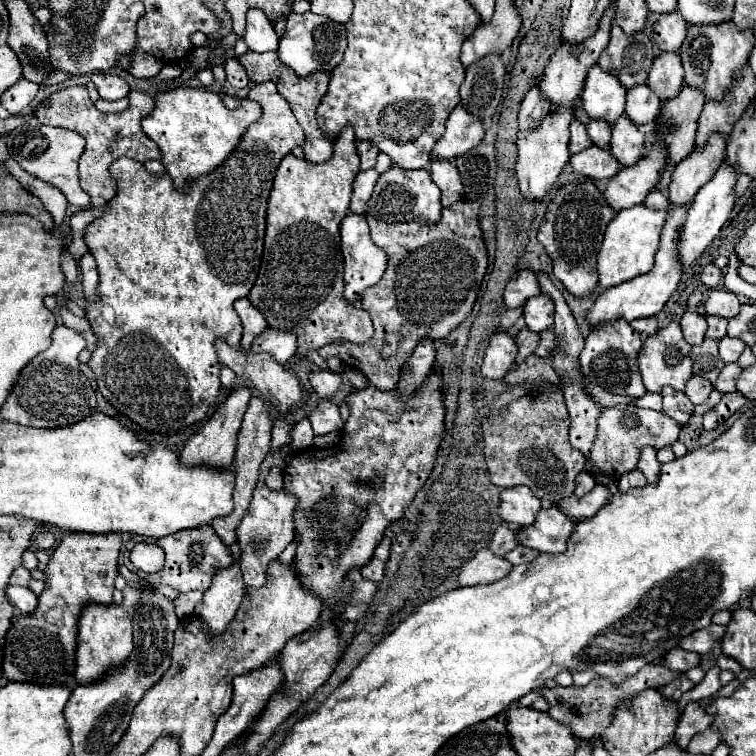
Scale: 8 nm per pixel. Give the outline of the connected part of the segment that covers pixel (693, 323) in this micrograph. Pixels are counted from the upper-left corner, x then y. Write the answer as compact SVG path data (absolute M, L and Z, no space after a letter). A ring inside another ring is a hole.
M694 311L684 313L684 317L680 319L680 327L684 333L684 339L690 345L698 345L704 341L704 333L706 333L706 317Z

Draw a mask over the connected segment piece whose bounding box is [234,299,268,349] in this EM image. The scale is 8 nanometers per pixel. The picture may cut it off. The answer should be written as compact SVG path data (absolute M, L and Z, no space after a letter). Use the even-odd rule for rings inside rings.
M238 299L238 301L234 303L234 309L236 309L236 313L238 313L240 321L242 321L242 327L244 327L240 345L242 345L244 349L250 349L254 337L258 337L258 335L268 327L268 323L266 323L264 315L262 315L248 299Z

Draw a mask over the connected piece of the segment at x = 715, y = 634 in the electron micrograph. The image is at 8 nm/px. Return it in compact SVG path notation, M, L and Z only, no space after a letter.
M708 625L706 629L700 629L700 631L694 631L692 635L688 635L686 639L680 641L680 647L686 649L686 651L694 651L694 653L708 653L712 643L722 639L722 631L724 627L722 625Z

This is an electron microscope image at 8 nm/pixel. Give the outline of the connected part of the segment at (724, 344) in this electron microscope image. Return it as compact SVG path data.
M724 337L720 343L718 343L718 349L720 349L720 359L724 363L734 363L742 351L744 351L744 343L740 339L732 339L732 337Z

